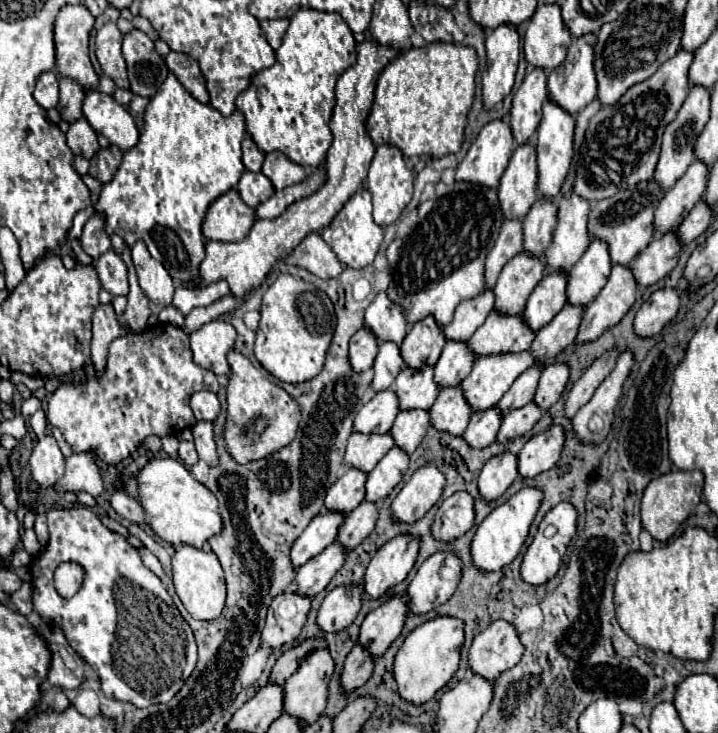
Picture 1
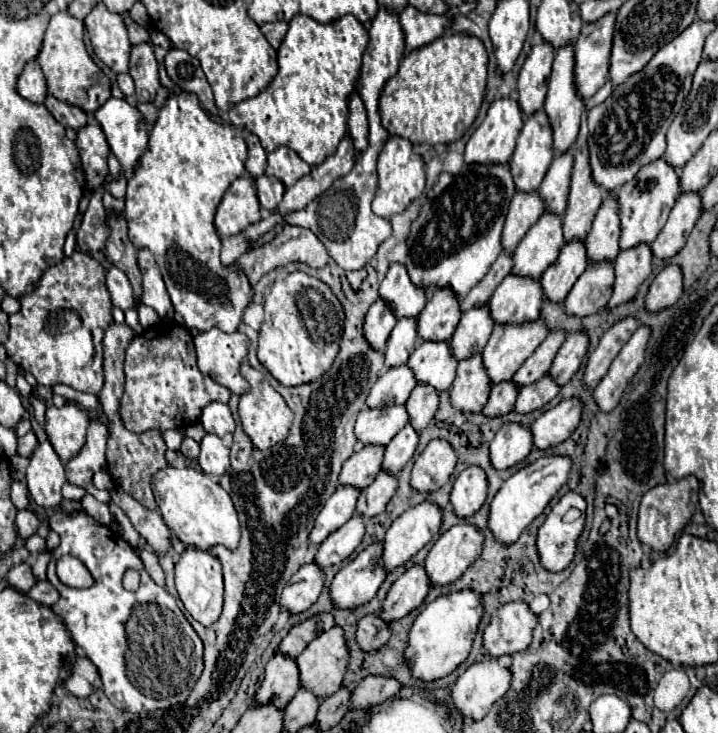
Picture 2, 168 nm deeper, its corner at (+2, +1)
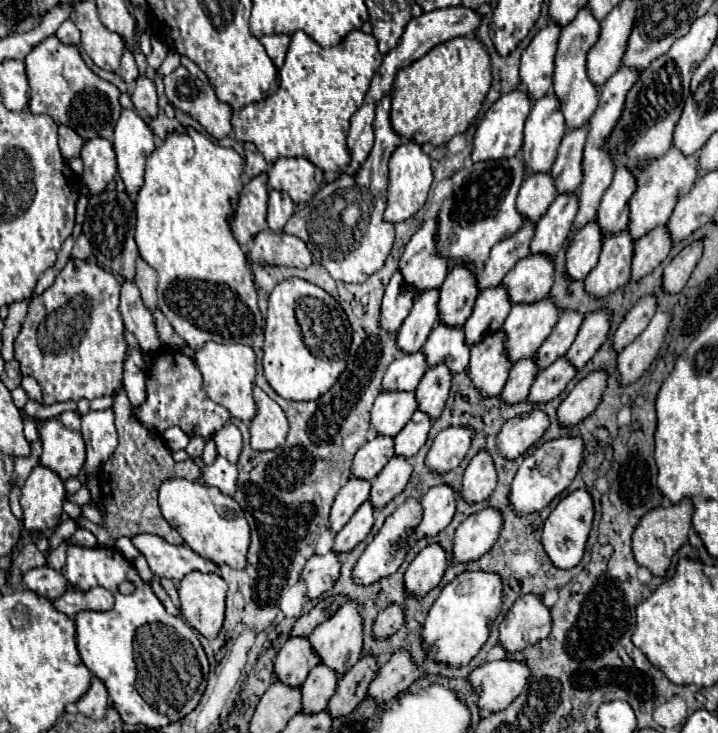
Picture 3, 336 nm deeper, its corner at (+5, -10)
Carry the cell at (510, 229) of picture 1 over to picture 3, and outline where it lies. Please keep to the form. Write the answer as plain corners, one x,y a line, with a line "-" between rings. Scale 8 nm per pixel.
536,172
534,176
526,176
518,192
518,212
524,218
538,222
556,196
558,192
554,192
554,180
550,180
550,172

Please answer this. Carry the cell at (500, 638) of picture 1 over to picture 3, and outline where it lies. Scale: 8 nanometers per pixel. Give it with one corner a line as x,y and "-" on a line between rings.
522,594
500,624
500,644
508,652
524,650
544,638
552,628
552,614
538,594

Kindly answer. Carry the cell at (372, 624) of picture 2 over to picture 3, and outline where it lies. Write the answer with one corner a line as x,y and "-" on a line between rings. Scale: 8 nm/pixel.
394,602
388,604
376,618
374,622
374,634
378,638
388,638
392,636
396,630
400,630
400,626
404,624
404,606

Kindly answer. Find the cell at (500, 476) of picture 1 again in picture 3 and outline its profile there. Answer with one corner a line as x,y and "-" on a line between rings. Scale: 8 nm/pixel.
532,410
526,416
516,416
502,426
498,434
498,448
506,458
518,458
542,438
548,426
550,418
544,410

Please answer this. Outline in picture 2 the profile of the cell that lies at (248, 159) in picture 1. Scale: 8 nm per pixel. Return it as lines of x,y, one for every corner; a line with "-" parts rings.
249,133
249,135
245,137
245,141
247,141
247,149
249,149
249,157
247,157
247,161
245,161
245,169
249,171
249,175
259,177
259,175
265,173
267,153
265,153
265,149
261,147
261,143
259,143
259,139
257,139
255,135

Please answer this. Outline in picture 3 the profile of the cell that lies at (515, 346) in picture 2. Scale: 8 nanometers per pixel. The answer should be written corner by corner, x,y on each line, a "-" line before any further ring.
546,296
530,304
512,304
512,310
504,322
508,336
506,352
512,362
532,356
540,344
550,336
560,318
560,306

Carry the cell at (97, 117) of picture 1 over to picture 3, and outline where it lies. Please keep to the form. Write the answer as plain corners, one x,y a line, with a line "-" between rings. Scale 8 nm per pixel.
122,110
114,128
114,152
118,160
118,174
130,196
136,196
142,188
144,164
154,148
154,132
150,126
134,110

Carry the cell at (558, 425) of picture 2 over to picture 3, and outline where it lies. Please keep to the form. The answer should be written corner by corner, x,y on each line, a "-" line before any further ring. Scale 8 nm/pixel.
594,370
576,382
558,408
558,420
562,426
574,426
596,410
606,390
606,378
606,370

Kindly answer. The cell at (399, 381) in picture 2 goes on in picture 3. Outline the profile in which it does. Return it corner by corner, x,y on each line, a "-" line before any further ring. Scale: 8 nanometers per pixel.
422,350
414,354
400,354
388,366
382,388
384,390
416,390
424,372
426,372
426,356
422,356

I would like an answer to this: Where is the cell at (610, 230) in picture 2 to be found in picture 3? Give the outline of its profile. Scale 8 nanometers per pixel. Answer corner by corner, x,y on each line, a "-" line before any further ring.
616,168
614,180
606,194
602,196
596,216
604,234
614,234
628,226
630,214
628,202
634,192
636,192
636,172
628,168

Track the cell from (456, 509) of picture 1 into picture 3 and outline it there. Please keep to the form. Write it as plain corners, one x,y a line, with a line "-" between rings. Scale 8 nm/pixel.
480,450
468,464
462,482
462,498
466,502
482,502
496,488
496,468
490,452

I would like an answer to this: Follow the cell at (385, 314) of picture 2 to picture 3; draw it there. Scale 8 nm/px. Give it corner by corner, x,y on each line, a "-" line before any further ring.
396,270
386,288
386,294
382,300
382,314
380,314
380,322
390,334
394,334
400,328
400,324
404,322
404,318
408,316
416,294
418,294
416,288
408,286
402,280
400,270

